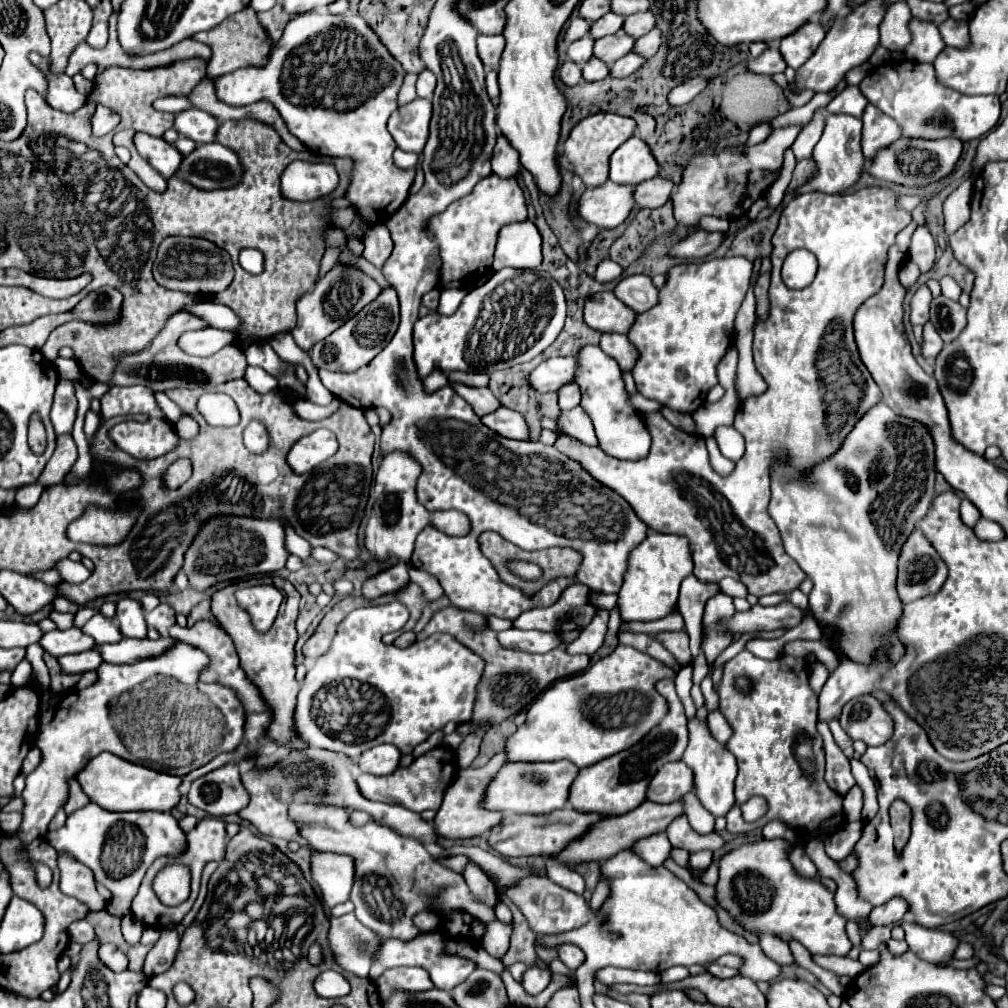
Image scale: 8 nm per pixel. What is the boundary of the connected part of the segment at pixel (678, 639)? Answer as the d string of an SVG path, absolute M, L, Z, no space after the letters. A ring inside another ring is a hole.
M662 631L662 633L656 633L654 639L660 641L682 667L690 665L692 655L690 655L690 649L688 649L688 633L686 631L676 631L676 633L664 633Z

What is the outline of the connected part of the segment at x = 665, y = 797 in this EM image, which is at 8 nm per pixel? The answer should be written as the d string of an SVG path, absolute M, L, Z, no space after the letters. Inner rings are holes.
M674 761L662 765L650 779L646 799L654 803L674 803L680 801L690 789L694 789L692 769L686 767L684 761Z

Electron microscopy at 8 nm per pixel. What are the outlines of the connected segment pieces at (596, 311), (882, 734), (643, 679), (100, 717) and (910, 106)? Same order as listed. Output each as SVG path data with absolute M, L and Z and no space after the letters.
M594 293L584 301L584 323L596 331L628 333L636 313L628 309L614 293Z
M872 695L848 701L842 709L840 725L850 739L860 739L866 745L884 745L894 733L890 713L884 703Z
M616 645L616 649L604 659L590 665L586 671L554 681L544 689L538 699L530 705L526 723L516 729L516 733L506 741L508 761L560 761L568 759L576 767L590 767L606 757L612 757L624 749L630 749L642 737L646 737L664 719L668 705L666 699L656 691L656 683L664 677L674 677L674 671L644 653L628 647Z
M178 641L172 649L164 651L162 655L146 657L132 665L102 663L96 669L98 681L94 685L64 695L64 699L60 699L58 703L54 719L48 725L40 727L36 745L42 751L42 761L26 777L26 787L22 793L24 797L22 823L12 837L18 837L22 845L30 845L30 841L44 837L56 809L66 803L68 797L66 779L76 777L76 773L86 765L86 761L102 751L110 751L132 763L140 763L144 767L170 773L176 777L184 777L186 773L206 765L220 753L234 751L234 747L238 747L242 739L244 711L232 689L214 683L200 683L198 675L206 667L206 663L208 657L200 649L186 645L184 641Z
M886 63L872 69L860 83L860 89L872 105L896 119L896 123L902 127L902 135L906 137L942 139L956 135L960 141L970 141L986 135L1000 117L1000 101L996 95L970 97L942 87L932 79L932 65Z

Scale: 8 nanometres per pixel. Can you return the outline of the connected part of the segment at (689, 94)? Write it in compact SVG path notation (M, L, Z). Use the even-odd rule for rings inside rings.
M694 79L694 81L686 81L678 87L674 87L670 93L668 93L668 105L670 107L680 107L680 105L686 105L690 103L704 87L706 87L708 81L702 81L702 79Z

